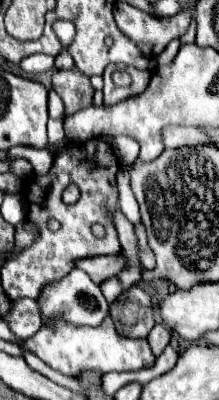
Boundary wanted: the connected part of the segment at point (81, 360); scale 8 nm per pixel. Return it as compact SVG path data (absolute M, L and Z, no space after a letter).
M106 316L98 328L72 326L64 322L42 326L34 336L24 342L24 348L34 352L40 360L66 376L80 376L84 370L140 370L154 364L154 354L148 342L118 336L110 316Z

